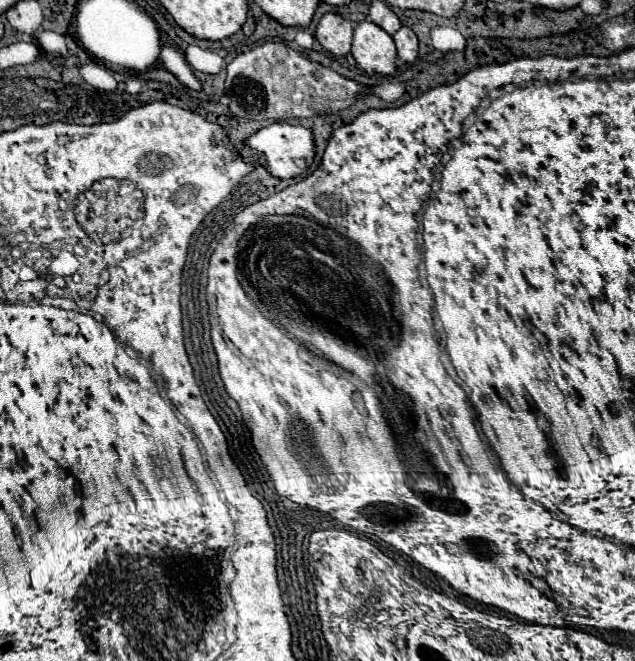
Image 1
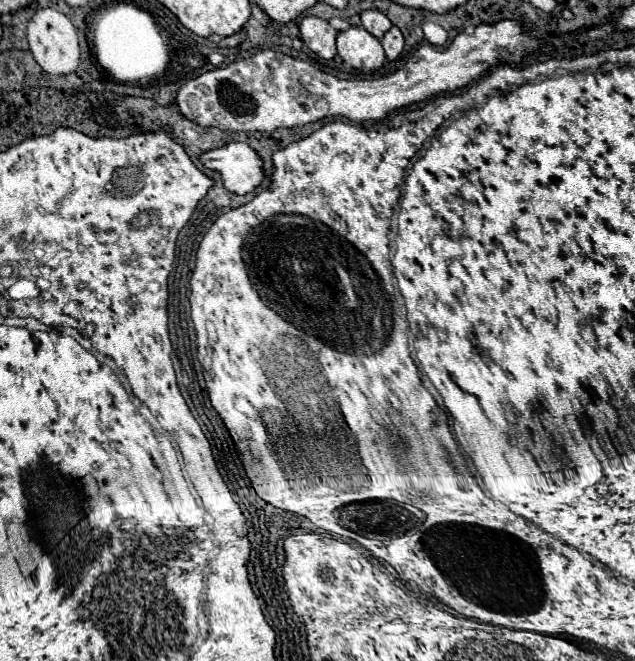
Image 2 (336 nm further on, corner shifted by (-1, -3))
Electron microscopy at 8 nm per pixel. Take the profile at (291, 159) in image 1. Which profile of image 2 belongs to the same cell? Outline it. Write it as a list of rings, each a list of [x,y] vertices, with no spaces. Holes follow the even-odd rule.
[[[232,141],[220,149],[202,153],[202,165],[222,175],[230,193],[252,193],[264,181],[264,161],[260,153],[244,141]]]

